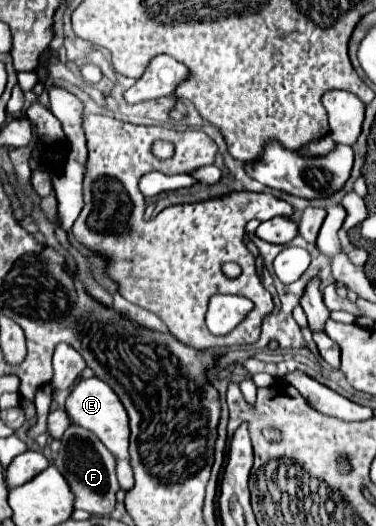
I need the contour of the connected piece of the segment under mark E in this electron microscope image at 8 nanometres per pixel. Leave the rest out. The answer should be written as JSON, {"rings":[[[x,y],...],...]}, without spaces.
{"rings":[[[97,377],[81,379],[73,387],[71,395],[67,397],[65,411],[67,411],[73,425],[85,427],[91,433],[95,433],[99,437],[99,441],[115,455],[115,459],[117,459],[117,479],[119,479],[119,485],[127,491],[133,485],[133,471],[131,471],[129,453],[127,453],[127,447],[129,447],[129,419],[127,419],[125,407],[121,405],[121,401],[113,393],[113,389]]]}

